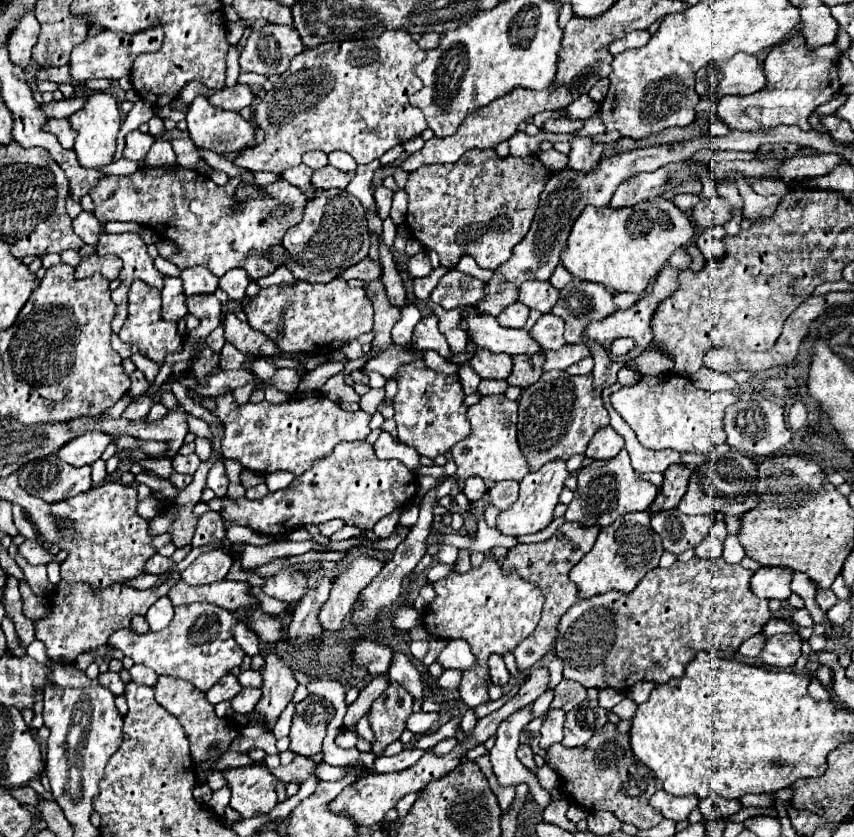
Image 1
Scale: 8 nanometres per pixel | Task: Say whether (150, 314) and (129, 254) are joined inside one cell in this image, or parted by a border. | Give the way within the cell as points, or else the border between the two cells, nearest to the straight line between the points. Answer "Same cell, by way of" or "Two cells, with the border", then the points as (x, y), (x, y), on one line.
Two cells, with the border (118, 335), (127, 318), (127, 297), (132, 282), (141, 280), (141, 283), (147, 284), (150, 288), (157, 288), (161, 291)

